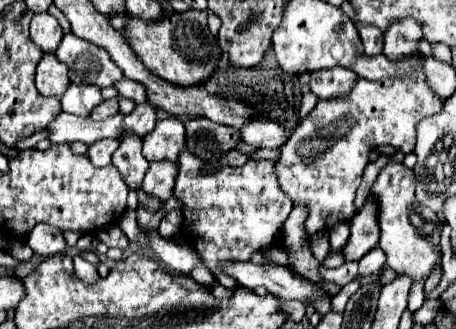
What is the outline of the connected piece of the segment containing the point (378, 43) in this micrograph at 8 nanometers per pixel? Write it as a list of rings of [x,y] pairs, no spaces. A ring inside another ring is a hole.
[[[356,23],[356,27],[358,27],[358,33],[360,33],[362,43],[364,43],[364,53],[368,57],[382,55],[384,33],[378,31],[378,27],[374,27],[374,25],[360,25],[360,23]]]

